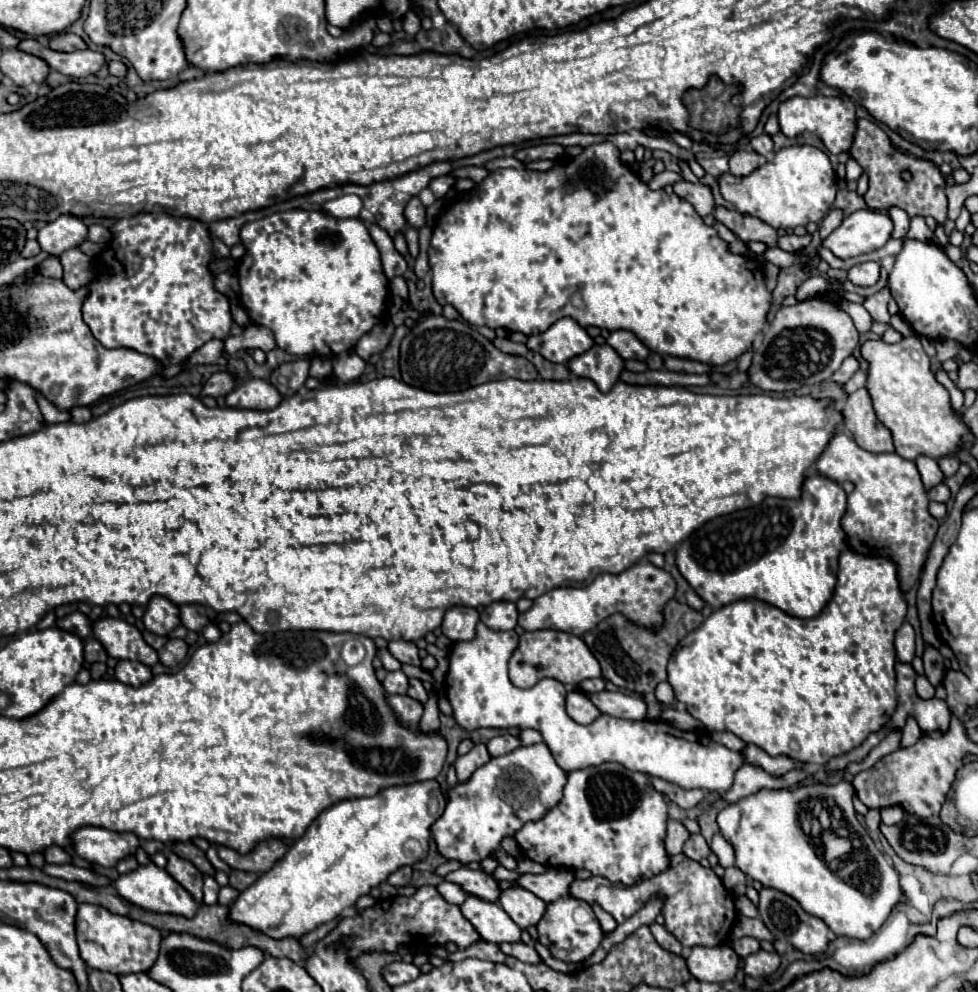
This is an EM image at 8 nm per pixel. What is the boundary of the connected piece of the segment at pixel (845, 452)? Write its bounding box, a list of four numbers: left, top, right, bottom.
[815,427,949,591]

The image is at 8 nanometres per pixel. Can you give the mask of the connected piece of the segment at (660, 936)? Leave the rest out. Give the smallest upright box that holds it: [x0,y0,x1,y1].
[649,923,681,953]

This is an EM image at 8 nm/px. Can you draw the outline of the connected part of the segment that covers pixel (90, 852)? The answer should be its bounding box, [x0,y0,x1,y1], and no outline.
[73,827,141,867]

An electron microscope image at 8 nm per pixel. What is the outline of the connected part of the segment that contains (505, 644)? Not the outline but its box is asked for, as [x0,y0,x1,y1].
[445,621,743,793]

